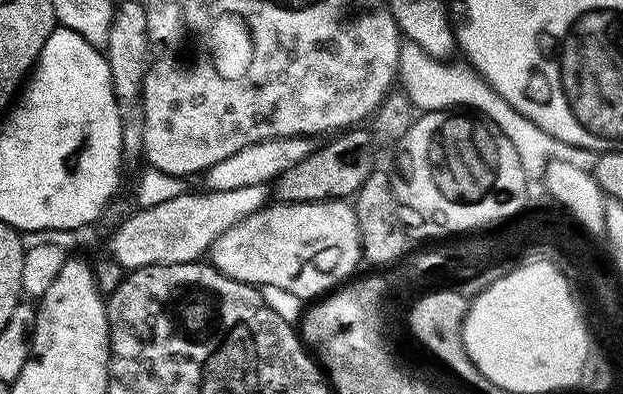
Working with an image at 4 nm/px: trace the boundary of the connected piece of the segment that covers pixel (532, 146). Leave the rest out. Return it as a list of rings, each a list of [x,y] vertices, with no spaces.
[[[404,40],[400,44],[397,81],[402,92],[409,95],[411,104],[416,110],[432,113],[442,109],[453,109],[479,113],[482,117],[488,117],[494,125],[501,127],[501,135],[505,135],[505,139],[513,143],[513,148],[517,151],[517,159],[521,159],[521,167],[525,167],[528,178],[542,178],[547,164],[551,161],[566,163],[579,168],[580,171],[589,171],[594,174],[599,154],[585,147],[573,147],[573,143],[561,143],[561,139],[553,139],[549,131],[541,131],[537,123],[525,119],[521,111],[509,107],[509,103],[505,103],[505,99],[501,99],[501,95],[497,95],[497,91],[493,91],[491,84],[484,81],[478,73],[474,71],[458,73],[453,66],[447,64],[451,63],[444,63],[440,58],[429,55],[429,51],[417,47],[417,43]]]

